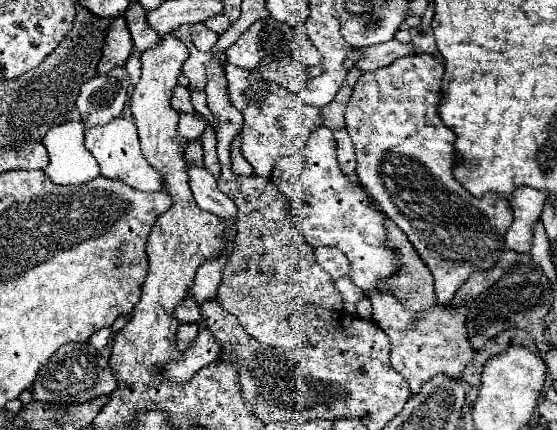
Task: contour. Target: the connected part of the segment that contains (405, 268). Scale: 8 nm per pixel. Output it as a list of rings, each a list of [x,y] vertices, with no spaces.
[[[390,219],[384,221],[384,229],[388,245],[392,245],[396,253],[400,253],[400,269],[396,269],[396,273],[392,273],[388,281],[380,281],[378,289],[390,291],[414,313],[432,307],[436,303],[436,293],[428,267],[418,257],[406,235]]]

